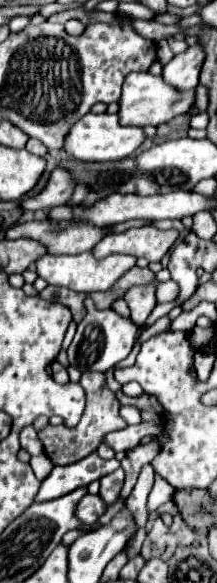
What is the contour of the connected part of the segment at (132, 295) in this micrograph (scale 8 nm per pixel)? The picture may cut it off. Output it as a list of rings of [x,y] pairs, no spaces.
[[[155,281],[147,287],[139,285],[139,287],[131,287],[127,293],[125,293],[125,301],[131,309],[131,315],[135,321],[145,321],[149,317],[149,313],[153,311],[153,307],[157,305],[155,301]]]

